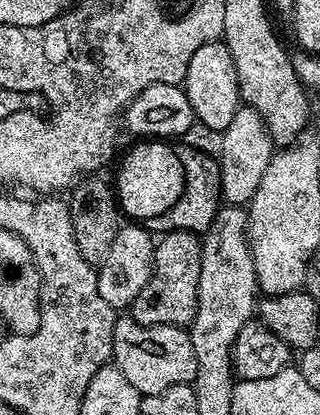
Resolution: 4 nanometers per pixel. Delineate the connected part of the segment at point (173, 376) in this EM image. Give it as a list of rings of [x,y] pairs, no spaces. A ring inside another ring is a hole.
[[[128,314],[121,315],[114,326],[112,360],[116,368],[126,374],[130,386],[134,386],[141,397],[162,394],[162,390],[170,390],[170,386],[192,384],[198,370],[187,327],[142,326]]]

